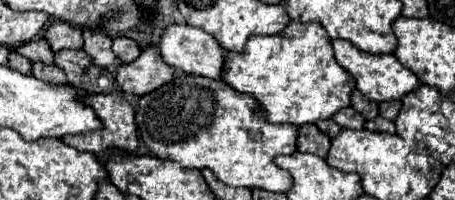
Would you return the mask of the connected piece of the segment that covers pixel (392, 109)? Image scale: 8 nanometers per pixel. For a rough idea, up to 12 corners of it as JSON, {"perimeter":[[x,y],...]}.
{"perimeter":[[390,100],[380,104],[380,116],[394,120],[402,102]]}

